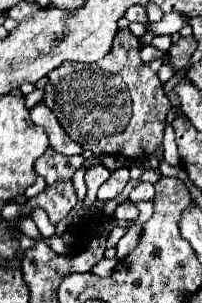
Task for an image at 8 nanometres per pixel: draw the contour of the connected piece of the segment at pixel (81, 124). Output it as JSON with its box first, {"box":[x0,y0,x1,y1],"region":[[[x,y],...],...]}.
{"box":[43,30,171,158],"region":[[[117,30],[113,46],[97,62],[63,62],[49,74],[43,102],[57,114],[69,138],[93,154],[149,158],[163,140],[165,116],[171,108],[163,84],[140,59],[139,40],[129,30]]]}

